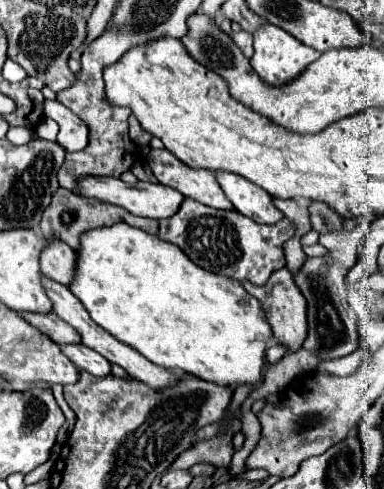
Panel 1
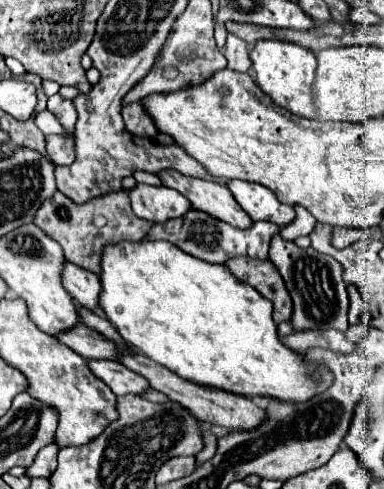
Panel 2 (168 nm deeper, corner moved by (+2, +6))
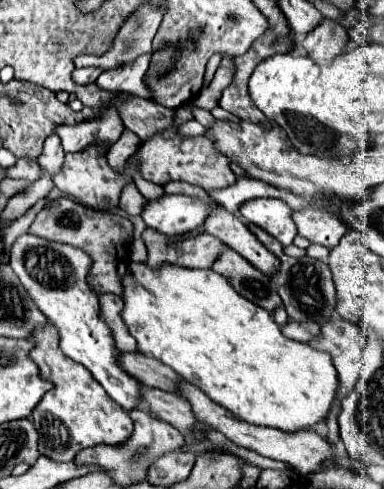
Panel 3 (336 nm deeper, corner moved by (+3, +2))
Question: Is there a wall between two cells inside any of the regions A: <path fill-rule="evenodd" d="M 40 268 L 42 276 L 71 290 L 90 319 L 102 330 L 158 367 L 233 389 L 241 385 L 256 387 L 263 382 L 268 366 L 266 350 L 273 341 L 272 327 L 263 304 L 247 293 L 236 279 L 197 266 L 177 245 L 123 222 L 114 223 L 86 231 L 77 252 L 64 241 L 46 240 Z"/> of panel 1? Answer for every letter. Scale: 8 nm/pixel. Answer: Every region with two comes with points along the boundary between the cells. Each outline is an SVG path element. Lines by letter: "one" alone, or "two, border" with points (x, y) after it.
A: two, border (76, 252), (76, 266), (73, 269), (73, 278), (68, 288)

